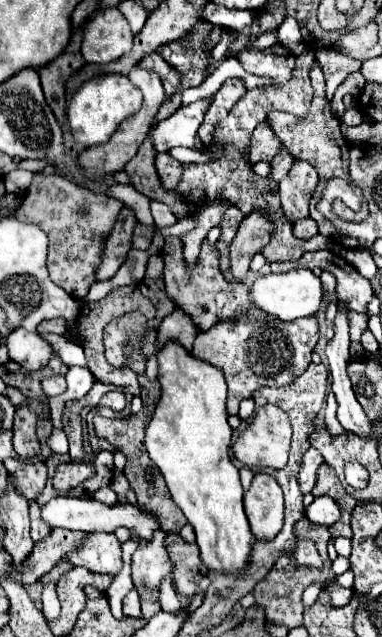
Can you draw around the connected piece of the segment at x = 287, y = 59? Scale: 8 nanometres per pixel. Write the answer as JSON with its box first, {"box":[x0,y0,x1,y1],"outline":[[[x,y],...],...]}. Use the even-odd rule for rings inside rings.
{"box":[239,45,295,85],"outline":[[[275,45],[269,51],[257,53],[257,51],[243,51],[239,53],[239,63],[243,69],[251,75],[259,77],[271,77],[277,85],[283,85],[291,79],[291,71],[295,67],[295,55],[289,53],[289,49]],[[285,51],[285,53],[281,53]]]}

